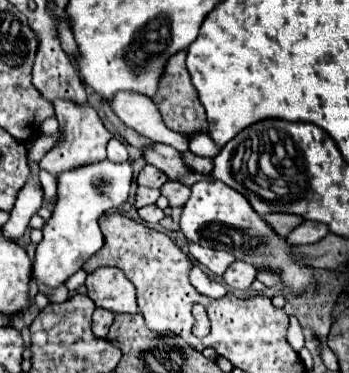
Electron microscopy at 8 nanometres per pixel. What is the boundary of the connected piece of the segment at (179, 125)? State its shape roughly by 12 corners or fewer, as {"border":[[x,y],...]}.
{"border":[[187,51],[169,59],[153,103],[169,129],[207,133]]}

